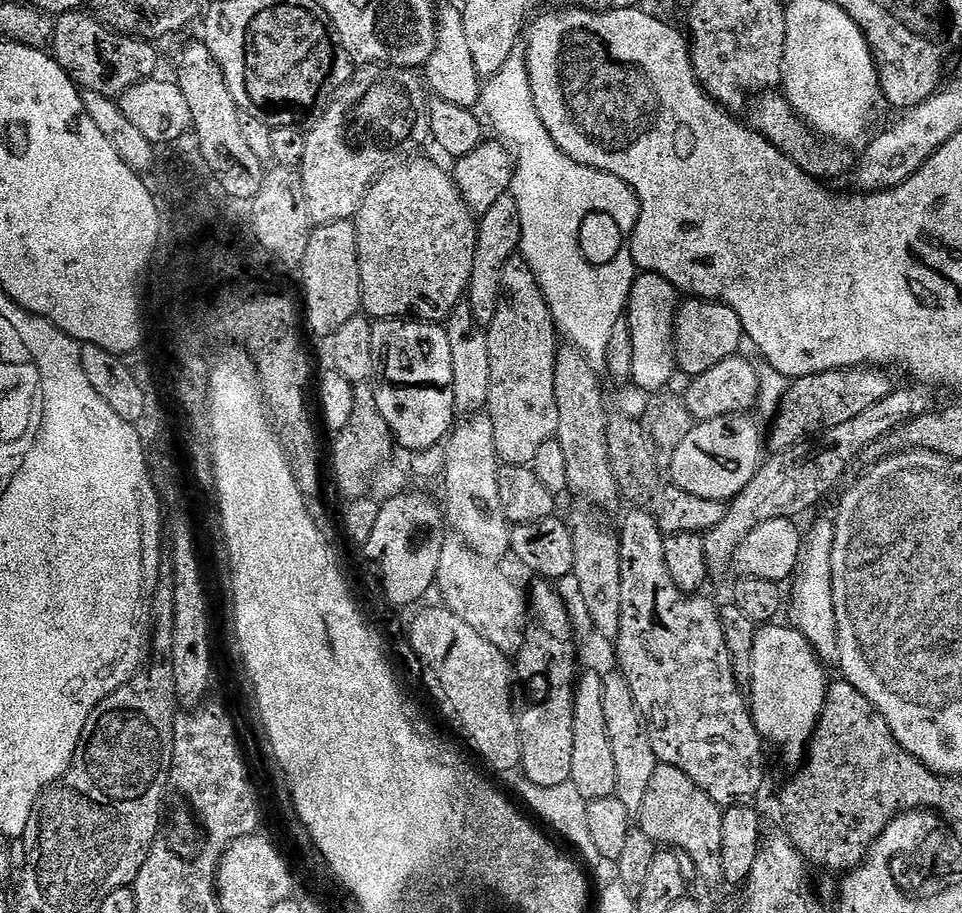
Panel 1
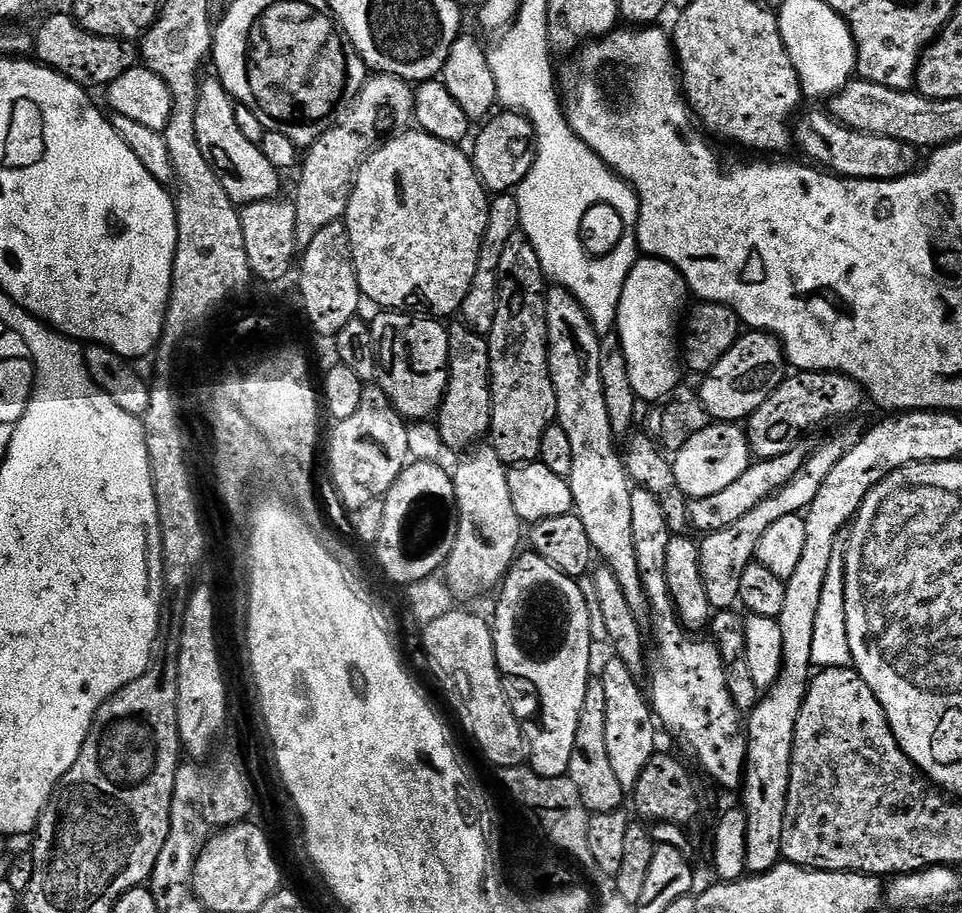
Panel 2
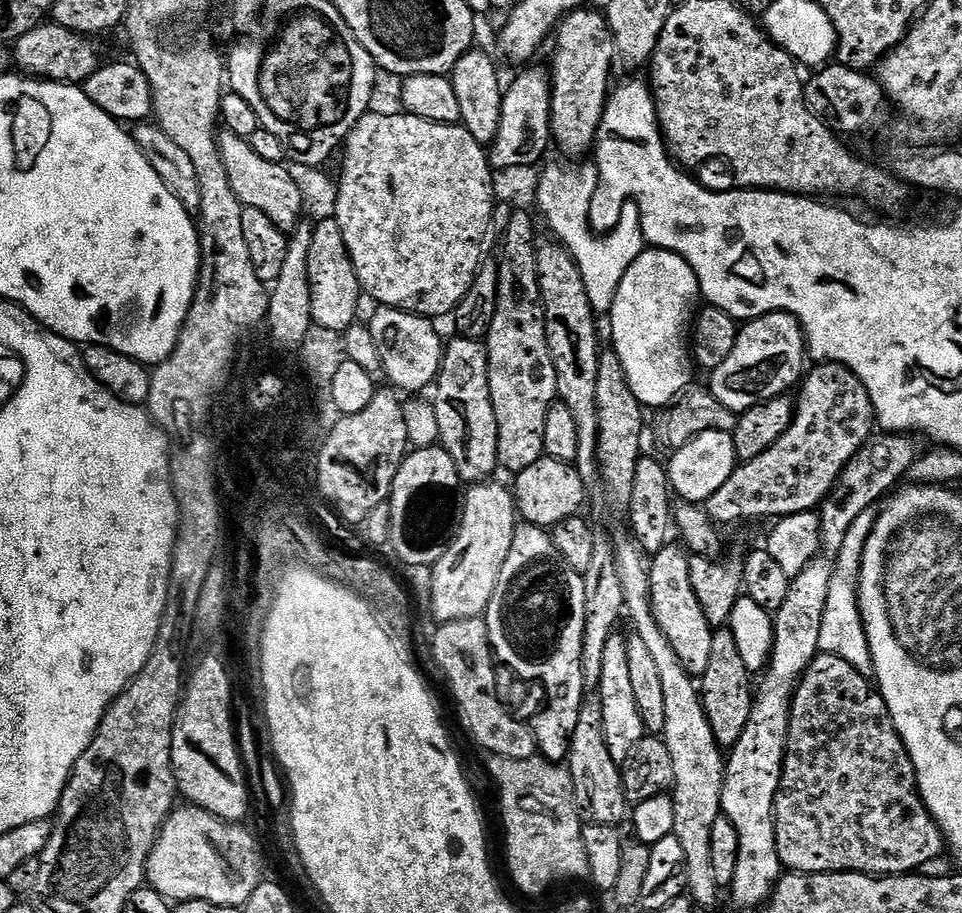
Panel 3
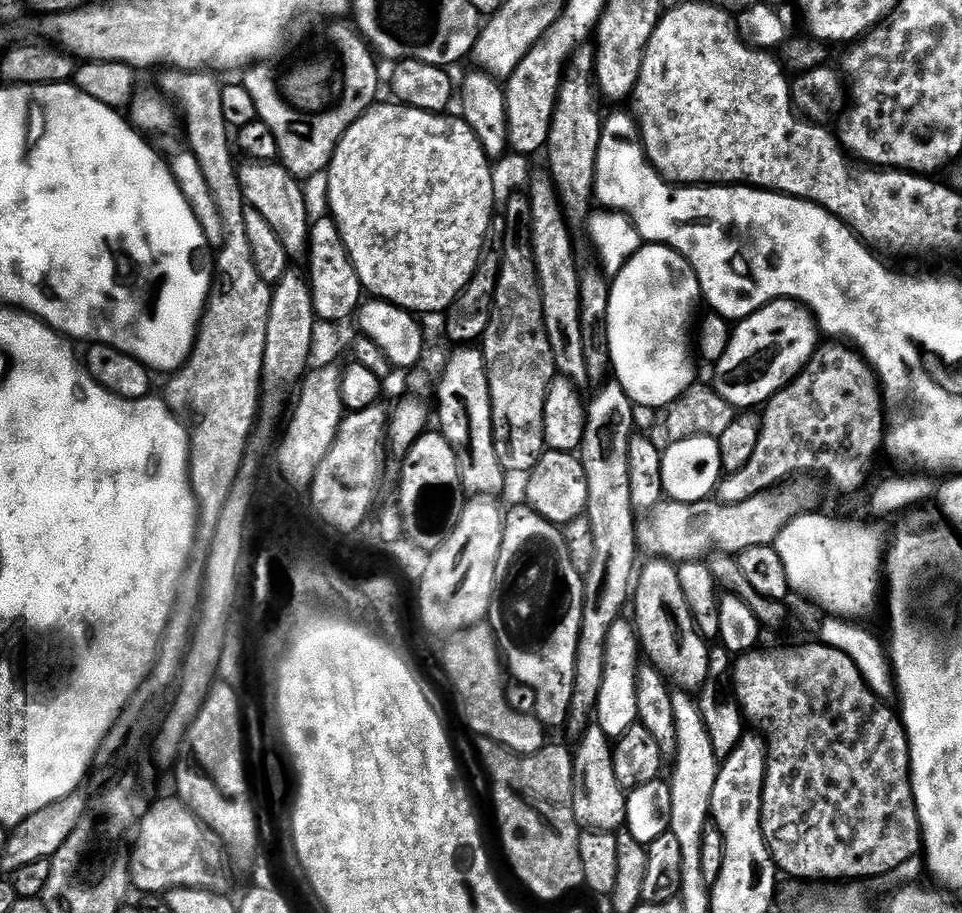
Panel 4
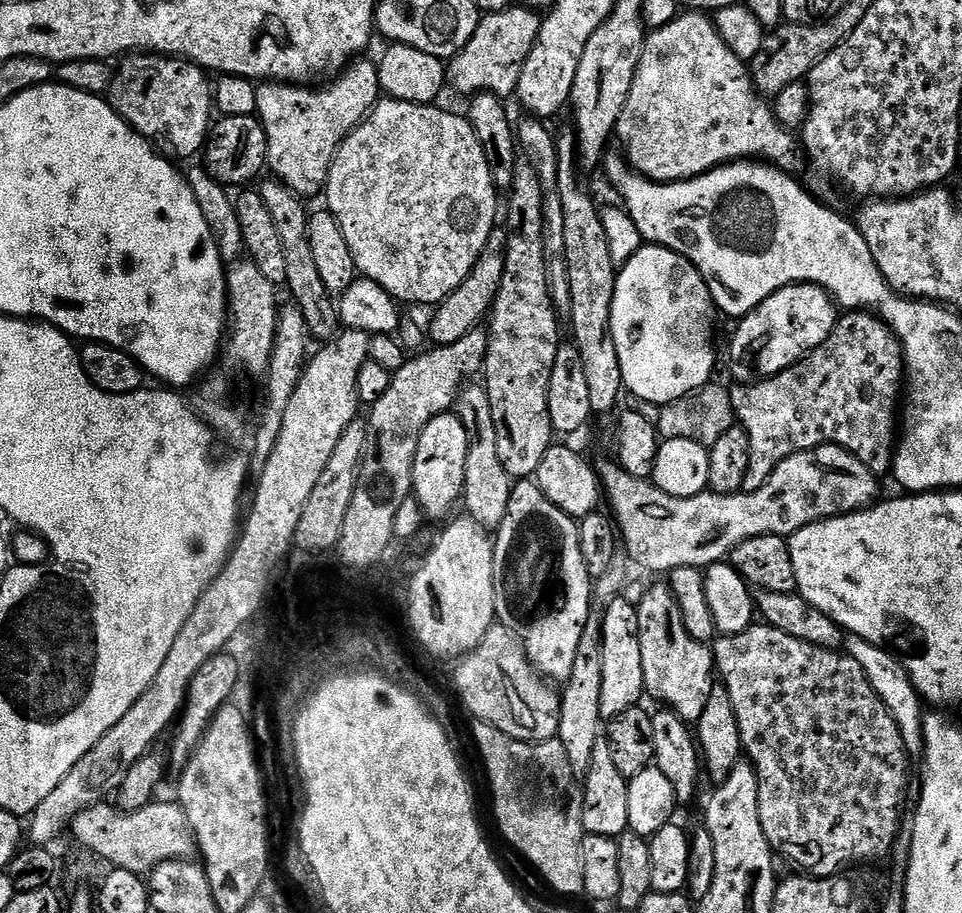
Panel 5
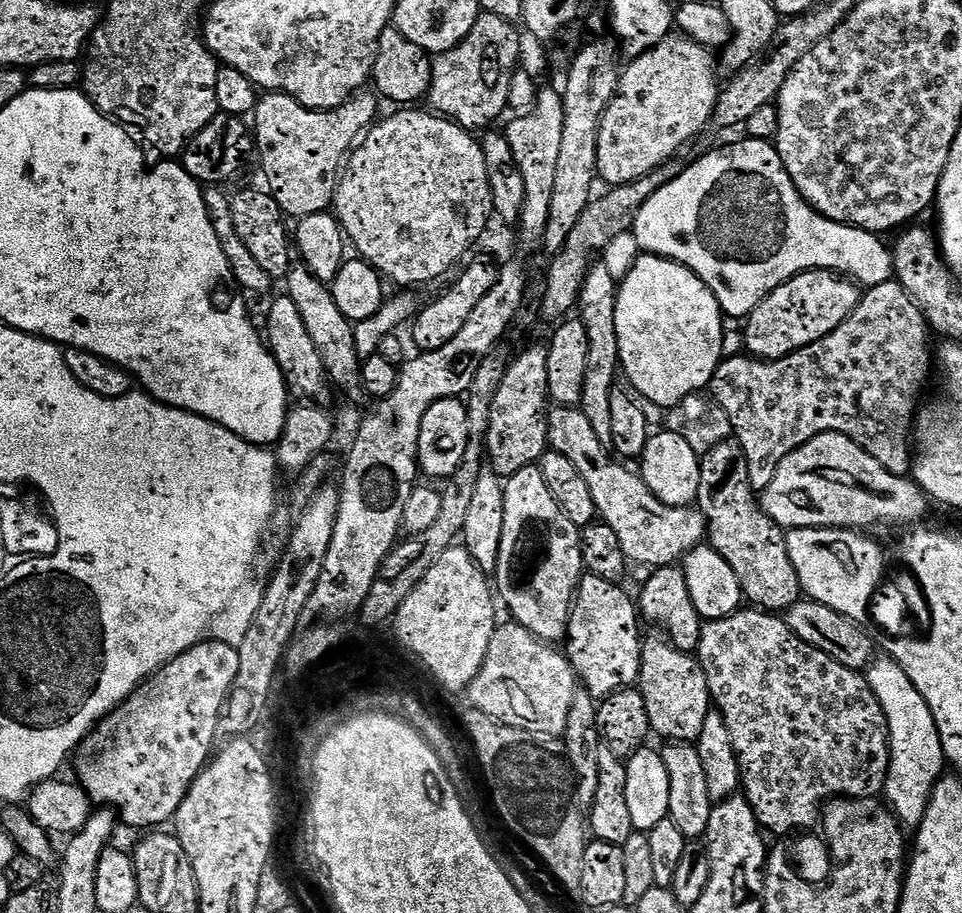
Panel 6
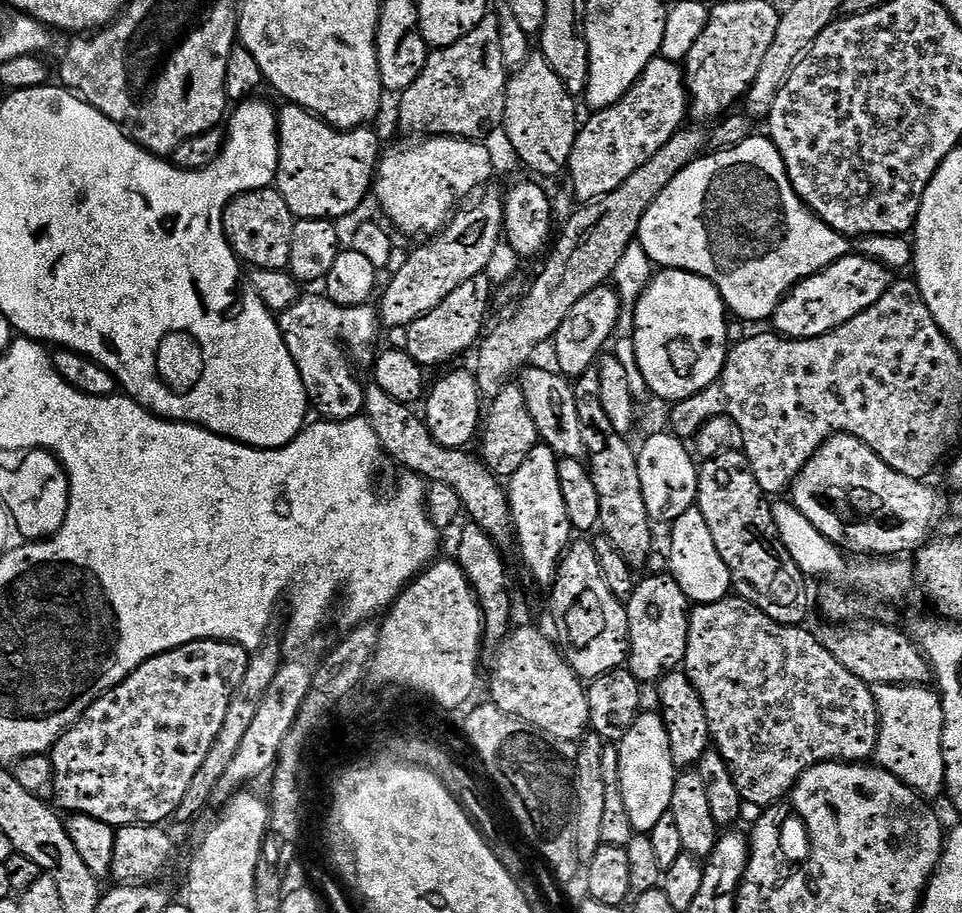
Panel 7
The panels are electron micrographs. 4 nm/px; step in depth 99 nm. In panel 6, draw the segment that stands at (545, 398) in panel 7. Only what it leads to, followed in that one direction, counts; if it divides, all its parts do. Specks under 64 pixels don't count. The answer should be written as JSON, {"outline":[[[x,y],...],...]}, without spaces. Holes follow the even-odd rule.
{"outline":[[[556,406],[548,414],[548,442],[551,451],[558,454],[566,454],[570,462],[574,462],[574,467],[582,478],[586,478],[586,486],[590,486],[590,494],[594,497],[594,506],[599,519],[610,526],[618,536],[621,549],[627,559],[634,565],[649,564],[649,569],[667,568],[683,561],[684,557],[690,552],[695,552],[697,548],[705,543],[710,529],[708,521],[705,520],[703,511],[695,507],[690,508],[671,508],[666,506],[649,490],[643,476],[632,472],[627,463],[621,462],[604,445],[605,441],[590,426],[590,418],[586,418],[583,410],[576,406]]]}

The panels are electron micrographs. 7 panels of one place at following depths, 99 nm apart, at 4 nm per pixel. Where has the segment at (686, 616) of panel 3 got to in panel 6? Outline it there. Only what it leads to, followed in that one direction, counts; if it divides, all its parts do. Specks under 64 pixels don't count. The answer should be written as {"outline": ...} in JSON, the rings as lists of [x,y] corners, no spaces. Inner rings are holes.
{"outline":[[[645,639],[640,650],[638,691],[646,702],[646,714],[650,714],[652,732],[665,736],[665,741],[668,742],[696,742],[702,734],[708,713],[714,708],[708,678],[695,655],[682,652],[671,642],[661,640]]]}

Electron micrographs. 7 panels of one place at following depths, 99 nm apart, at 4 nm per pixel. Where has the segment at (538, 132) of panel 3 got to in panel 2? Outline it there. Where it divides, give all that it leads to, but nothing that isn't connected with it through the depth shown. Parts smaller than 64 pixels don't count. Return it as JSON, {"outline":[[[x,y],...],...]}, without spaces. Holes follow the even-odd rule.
{"outline":[[[501,111],[493,115],[483,125],[480,133],[477,131],[476,145],[470,148],[472,165],[480,175],[480,181],[485,189],[492,194],[508,194],[520,187],[520,184],[530,174],[536,161],[536,135],[527,116],[519,112]]]}

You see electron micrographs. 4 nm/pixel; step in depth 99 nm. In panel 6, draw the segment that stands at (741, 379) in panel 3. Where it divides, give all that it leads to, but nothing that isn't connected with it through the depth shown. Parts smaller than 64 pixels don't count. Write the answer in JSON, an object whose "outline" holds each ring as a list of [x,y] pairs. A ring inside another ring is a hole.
{"outline":[[[805,270],[787,280],[747,317],[744,344],[761,360],[780,360],[826,338],[860,306],[862,292],[851,279],[827,270]]]}

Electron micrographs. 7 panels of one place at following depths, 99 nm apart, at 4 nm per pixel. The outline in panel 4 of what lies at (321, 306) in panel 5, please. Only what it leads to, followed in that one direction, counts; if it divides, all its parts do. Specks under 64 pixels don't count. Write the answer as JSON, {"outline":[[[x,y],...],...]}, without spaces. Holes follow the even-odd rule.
{"outline":[[[248,162],[239,169],[240,189],[244,195],[247,207],[258,210],[266,222],[278,234],[278,242],[286,250],[289,261],[307,261],[308,235],[312,229],[310,215],[308,216],[308,200],[304,197],[304,188],[299,179],[290,175],[283,164],[279,162]]]}

